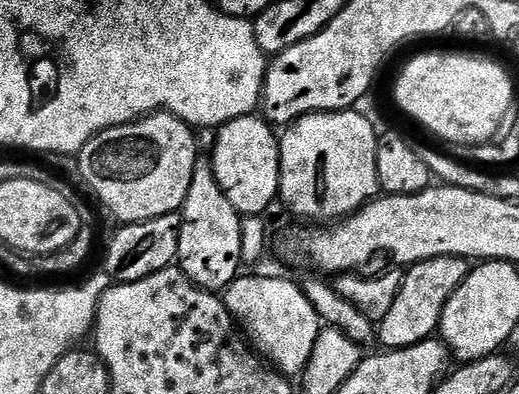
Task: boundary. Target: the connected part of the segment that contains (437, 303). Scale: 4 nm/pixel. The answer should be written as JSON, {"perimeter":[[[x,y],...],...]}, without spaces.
{"perimeter":[[[440,256],[412,265],[401,277],[401,289],[399,294],[395,294],[395,302],[391,302],[391,310],[387,310],[387,318],[376,325],[376,343],[381,344],[382,349],[392,350],[415,346],[430,339],[441,327],[441,315],[447,298],[455,294],[470,270],[470,261],[459,256]]]}

